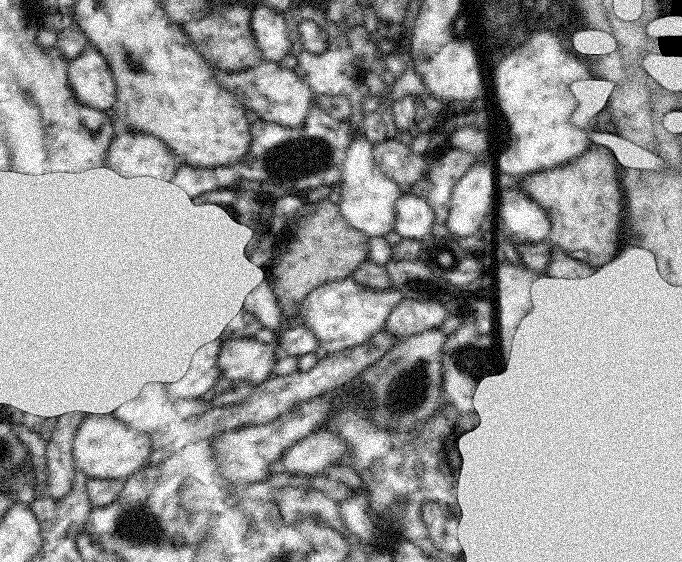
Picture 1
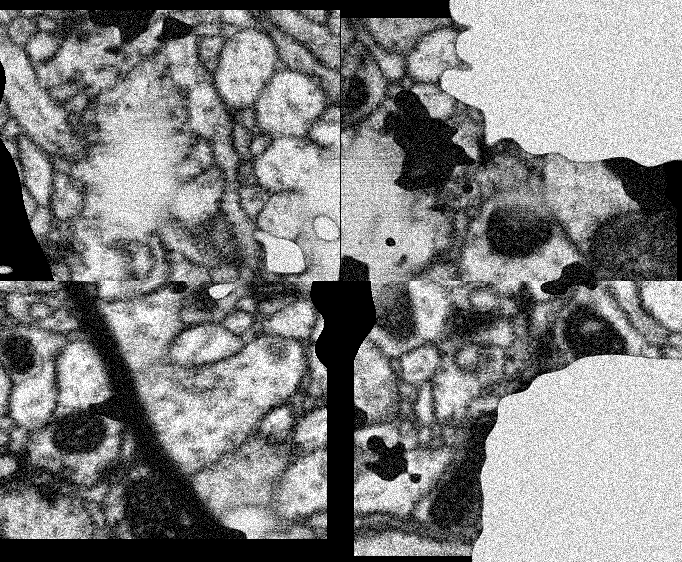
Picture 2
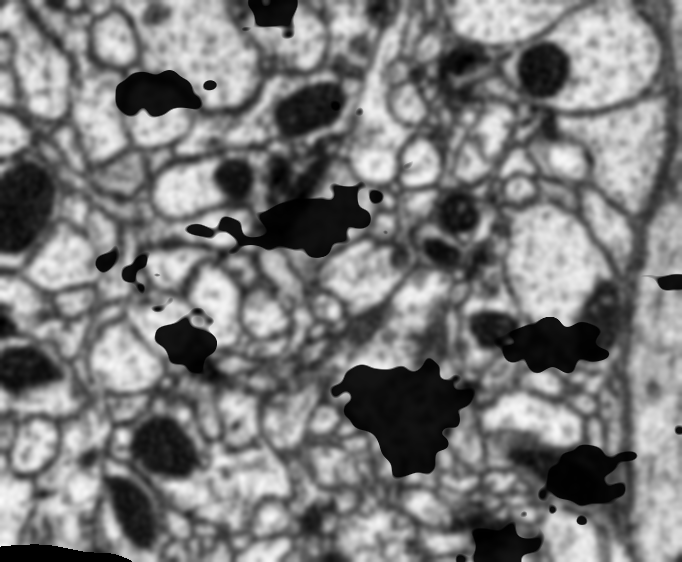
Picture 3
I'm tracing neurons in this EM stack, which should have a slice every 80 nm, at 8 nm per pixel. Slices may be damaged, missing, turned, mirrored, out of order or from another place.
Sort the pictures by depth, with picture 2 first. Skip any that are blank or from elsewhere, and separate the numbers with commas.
2, 1, 3

